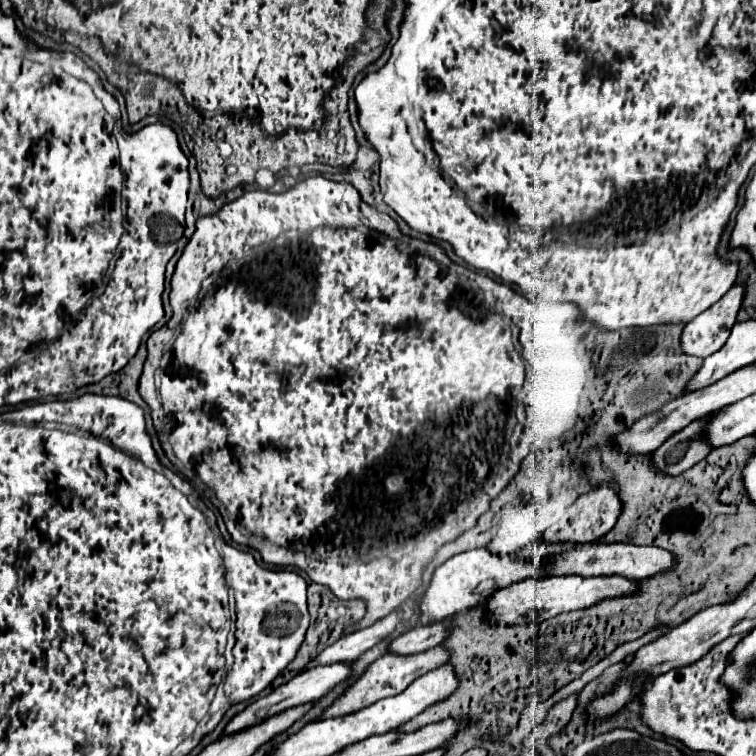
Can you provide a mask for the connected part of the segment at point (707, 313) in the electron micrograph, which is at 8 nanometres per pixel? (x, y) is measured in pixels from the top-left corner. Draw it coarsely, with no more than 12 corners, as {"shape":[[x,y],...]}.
{"shape":[[744,284],[690,320],[682,350],[706,358],[736,322]]}

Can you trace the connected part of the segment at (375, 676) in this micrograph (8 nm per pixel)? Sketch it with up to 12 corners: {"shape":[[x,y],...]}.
{"shape":[[442,646],[386,654],[322,718],[346,716],[396,696],[446,664]]}

